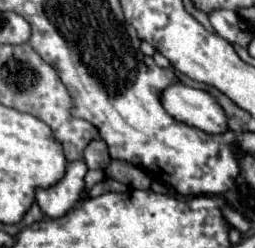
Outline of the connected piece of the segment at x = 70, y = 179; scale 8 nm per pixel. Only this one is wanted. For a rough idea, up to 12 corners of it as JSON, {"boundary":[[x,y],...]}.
{"boundary":[[84,161],[68,163],[60,183],[38,189],[48,217],[62,217],[84,195]]}

